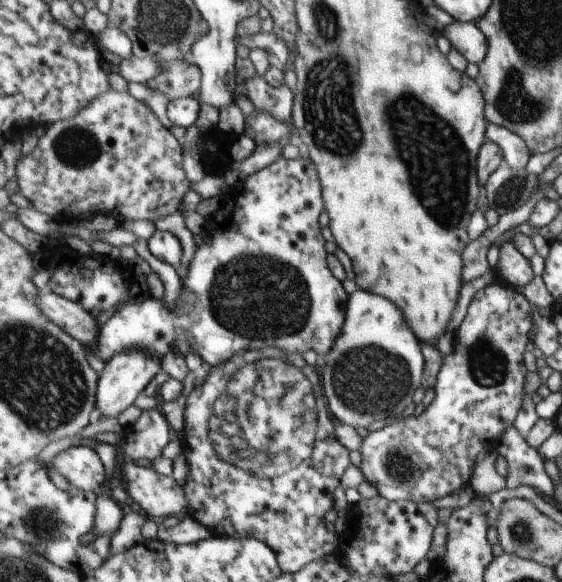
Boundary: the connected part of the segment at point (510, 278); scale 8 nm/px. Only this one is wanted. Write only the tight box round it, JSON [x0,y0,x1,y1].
[496,239,535,287]

